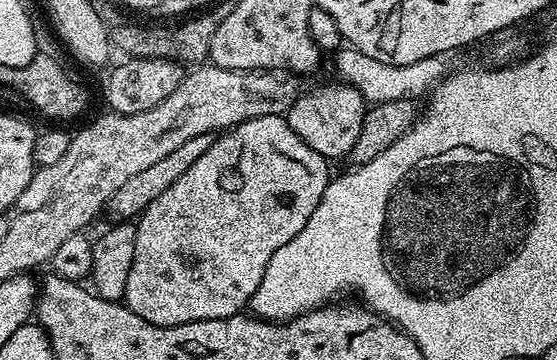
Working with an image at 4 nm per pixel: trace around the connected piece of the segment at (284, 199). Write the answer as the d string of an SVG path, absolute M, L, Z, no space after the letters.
M279 114L258 116L254 120L246 120L233 126L231 130L223 131L216 142L206 153L191 166L183 176L178 176L162 196L158 196L144 209L135 223L136 243L134 244L134 265L130 267L130 280L126 280L126 292L123 301L142 320L150 320L150 324L159 326L181 326L198 320L218 320L229 318L241 313L251 303L254 292L258 292L258 284L262 284L262 276L266 276L266 264L270 264L270 256L282 248L282 244L290 244L302 228L306 228L306 220L314 216L314 208L318 208L318 200L322 200L322 192L326 192L330 181L328 174L329 159L309 148L290 128L287 117Z

